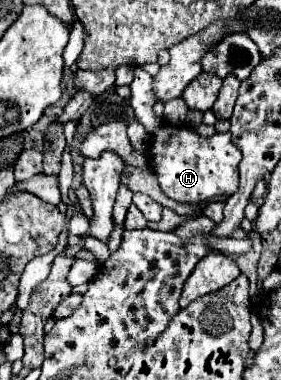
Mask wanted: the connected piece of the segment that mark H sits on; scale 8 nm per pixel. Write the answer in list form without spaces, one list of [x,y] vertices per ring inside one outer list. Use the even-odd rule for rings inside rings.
[[[138,67],[134,81],[130,83],[130,105],[140,119],[140,123],[146,127],[148,135],[152,137],[150,145],[150,167],[154,169],[158,183],[162,191],[188,205],[196,205],[204,199],[224,195],[230,197],[238,189],[238,161],[240,161],[240,149],[232,143],[230,133],[214,133],[212,137],[204,139],[190,131],[188,127],[162,127],[164,123],[156,119],[152,107],[154,107],[154,93],[152,93],[152,77]]]

